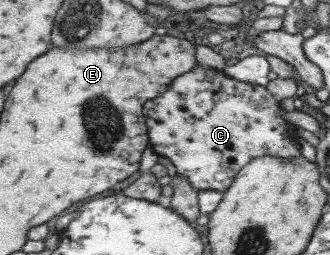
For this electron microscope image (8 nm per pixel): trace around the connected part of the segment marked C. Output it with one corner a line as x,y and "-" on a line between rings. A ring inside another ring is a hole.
196,62
195,65
193,65
193,69
189,70
187,73
181,74
176,80
173,80
172,84
169,85
169,88
165,89
165,92
163,92
161,96
149,99
144,105
144,114
145,118
147,118
147,124
149,127
149,141
152,142
150,149
157,156
167,158
167,160
169,160
169,162
175,167
176,176
185,178
185,180
189,182
191,188
194,188
196,191
217,190
221,193
224,193
225,190
229,188
229,185
233,182
233,177
239,172
239,169
245,166
247,162
252,161
253,158
261,156
297,158
301,156
301,153
299,153
299,147
293,143
295,142
295,139
293,139
293,135
291,135
291,132
294,132
292,124
277,115
279,110
279,101
275,100
264,86
231,79
219,70
211,69
211,67
203,66

